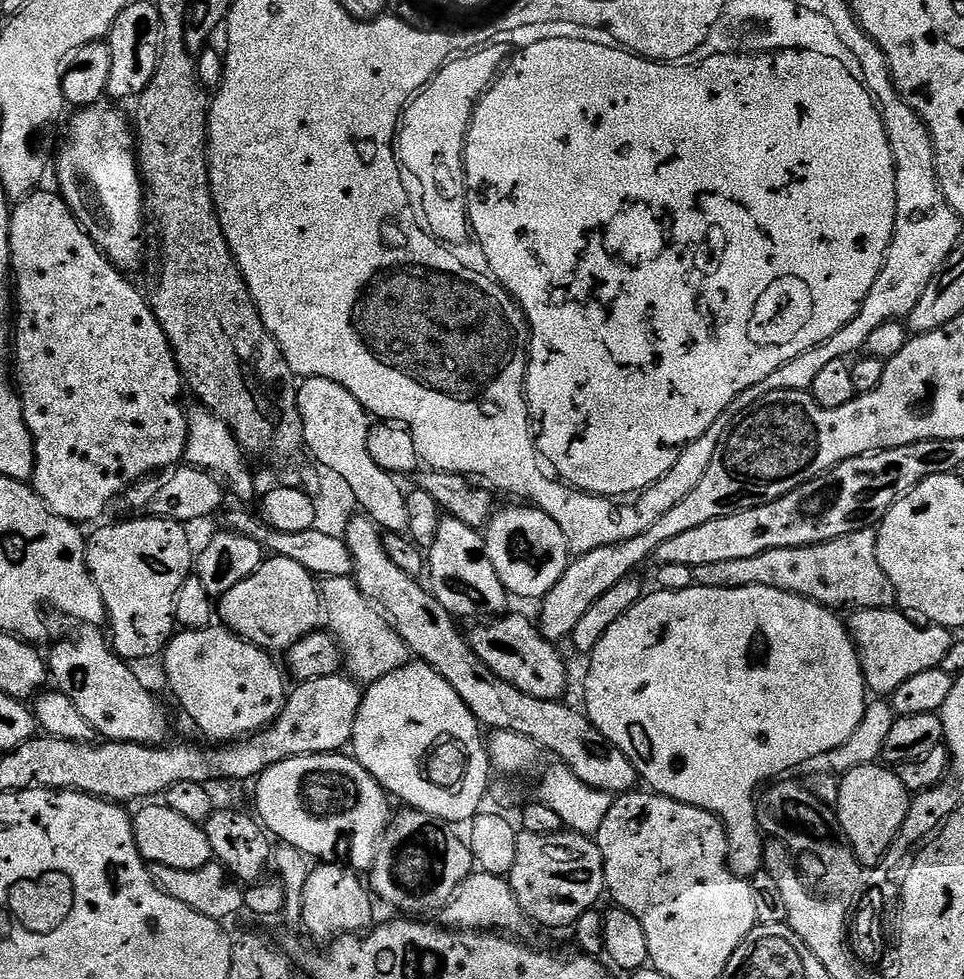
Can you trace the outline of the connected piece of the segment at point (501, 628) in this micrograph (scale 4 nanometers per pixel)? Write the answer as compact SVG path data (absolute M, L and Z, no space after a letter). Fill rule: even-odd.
M504 614L475 625L473 632L467 633L468 644L482 658L484 665L502 682L518 686L522 694L530 694L539 700L560 700L568 688L568 668L560 657L555 643L540 633L539 627L524 616Z

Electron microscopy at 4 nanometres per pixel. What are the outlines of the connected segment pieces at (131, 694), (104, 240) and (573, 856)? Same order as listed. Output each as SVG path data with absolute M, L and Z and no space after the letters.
M84 626L79 629L81 632L77 636L72 636L69 640L60 640L56 644L56 649L52 652L52 657L47 657L46 663L50 669L51 679L56 680L55 687L74 706L78 706L78 714L90 722L92 729L97 732L105 741L119 742L122 744L150 744L160 746L165 743L168 736L168 712L148 693L148 688L136 677L136 672L131 663L121 660L116 655L111 643L100 633L101 629L96 626Z
M104 107L82 108L75 113L68 141L56 160L55 187L86 235L117 268L129 270L138 267L144 256L146 188L138 167L133 125L128 125L118 109Z
M561 830L554 834L521 831L518 855L506 877L529 921L537 920L548 928L575 925L582 914L593 911L605 895L604 863L595 839Z

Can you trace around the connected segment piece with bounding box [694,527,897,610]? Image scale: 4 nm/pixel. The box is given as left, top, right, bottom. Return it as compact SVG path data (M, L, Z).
M863 528L854 534L846 534L842 538L827 540L821 544L811 544L801 548L779 548L766 550L762 554L754 554L754 558L734 558L734 562L710 562L706 566L694 569L694 580L701 588L741 588L742 586L770 586L774 590L786 590L798 594L807 600L818 602L824 608L841 610L859 610L861 608L895 609L896 591L886 578L882 566L878 562L877 529Z

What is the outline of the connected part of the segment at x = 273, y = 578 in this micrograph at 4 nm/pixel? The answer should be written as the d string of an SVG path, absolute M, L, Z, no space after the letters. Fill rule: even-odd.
M269 555L250 578L238 582L234 590L219 597L218 616L224 619L221 620L223 627L272 654L287 653L302 638L321 631L326 620L317 577L298 562L276 555Z

